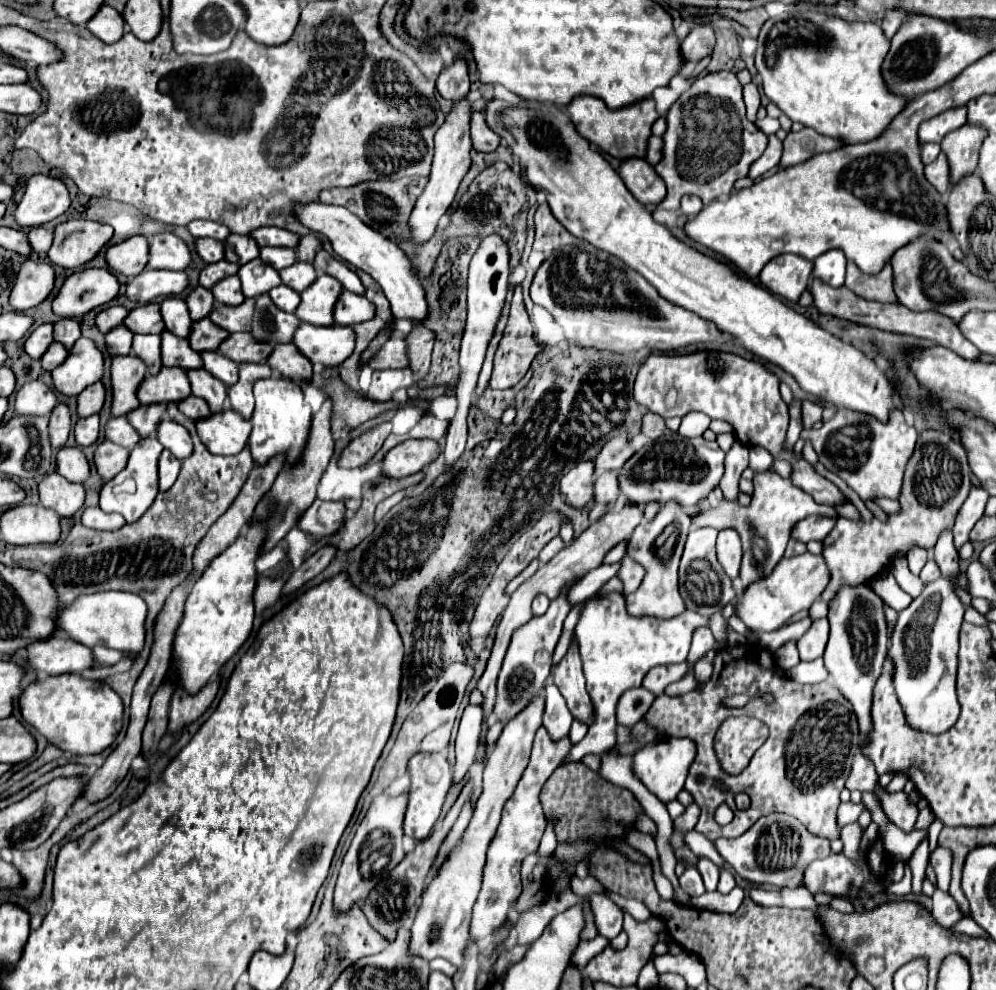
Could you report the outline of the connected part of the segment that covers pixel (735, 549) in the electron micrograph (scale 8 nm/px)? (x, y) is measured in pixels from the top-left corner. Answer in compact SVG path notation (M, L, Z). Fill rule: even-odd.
M723 530L717 538L717 560L723 566L725 574L729 578L735 578L739 574L741 566L741 542L735 530Z

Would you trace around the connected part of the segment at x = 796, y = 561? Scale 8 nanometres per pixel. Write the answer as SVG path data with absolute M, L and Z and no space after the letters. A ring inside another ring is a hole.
M809 552L793 558L783 558L769 576L755 580L745 588L739 602L735 602L735 616L739 616L749 630L755 634L765 634L781 628L793 614L807 610L815 598L825 590L829 582L829 570L823 556L813 556Z

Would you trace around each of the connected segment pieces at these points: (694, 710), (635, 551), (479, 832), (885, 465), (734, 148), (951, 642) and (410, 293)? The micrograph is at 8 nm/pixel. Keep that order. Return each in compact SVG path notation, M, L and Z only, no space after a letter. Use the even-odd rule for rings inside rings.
M741 644L719 650L713 662L715 670L711 680L703 682L701 686L683 696L655 698L645 718L667 736L687 736L695 740L697 756L691 764L685 790L695 798L701 808L695 830L711 842L715 842L719 836L737 838L751 824L755 824L759 816L771 812L795 816L805 824L809 832L827 840L835 840L839 838L839 794L845 788L845 780L849 776L853 754L859 742L855 712L851 704L847 704L845 696L841 696L841 692L829 682L809 686L779 676L775 672L773 654L757 646L759 644ZM729 694L747 694L749 702L743 708L729 708L723 704ZM765 694L773 696L771 704L763 700ZM731 716L759 718L769 726L767 742L757 750L749 766L737 776L729 776L723 772L713 748L715 732ZM699 774L705 778L703 782L699 782ZM715 780L721 780L727 786L727 792L721 792L715 786ZM739 792L747 792L751 796L753 802L749 810L735 808L735 794ZM723 802L727 802L727 806L735 814L733 822L727 826L719 826L715 822L715 810Z
M667 502L657 512L651 522L639 524L627 542L627 556L631 556L637 564L645 568L645 578L633 594L627 594L627 612L631 616L653 616L653 618L673 618L685 612L683 598L679 594L677 570L683 552L683 544L689 532L691 518L683 512L681 504Z
M535 696L529 702L525 712L519 712L513 720L509 720L495 744L495 750L487 758L485 772L483 772L483 794L477 800L473 818L463 834L463 842L459 850L453 850L449 860L441 866L439 874L429 882L423 892L421 906L415 914L415 922L411 926L411 942L409 942L409 956L421 956L423 960L431 962L433 958L445 958L451 964L461 968L461 954L469 942L469 920L471 910L479 894L481 886L481 872L485 864L487 846L499 826L501 810L507 798L513 794L531 754L531 744L535 738L537 728L541 726L545 710L545 698Z
M841 408L831 420L823 424L821 430L809 430L805 436L813 442L819 462L845 480L845 484L855 490L861 500L897 500L903 488L907 462L913 454L919 434L913 426L909 426L903 412L893 412L889 422L881 424L873 416Z
M711 72L703 78L697 78L691 84L691 88L683 92L679 100L669 108L665 118L667 118L667 130L663 134L663 158L655 166L655 170L667 184L667 196L655 206L655 210L657 208L679 210L679 200L685 194L699 196L703 204L709 204L711 200L721 196L729 196L733 190L733 182L737 178L747 176L751 162L763 154L769 142L767 134L763 134L753 122L747 120L745 104L741 98L741 84L733 72Z
M943 578L927 584L921 598L915 598L899 612L891 632L889 660L893 660L893 688L913 730L941 734L959 718L959 702L955 694L959 628L965 606L955 596L951 584Z
M297 202L293 206L293 218L299 220L311 232L323 234L331 242L331 246L339 254L339 258L343 258L347 264L371 274L375 278L375 282L383 288L387 300L391 302L391 310L393 310L395 318L423 320L427 316L425 292L421 288L419 278L415 274L411 274L411 270L413 270L411 262L407 260L403 250L397 248L397 244L393 244L385 236L381 236L381 232L363 224L355 214L347 212L343 206L323 204L323 202L309 202L309 204Z

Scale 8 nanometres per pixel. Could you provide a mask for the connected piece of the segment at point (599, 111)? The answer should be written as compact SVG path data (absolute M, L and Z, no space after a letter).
M579 96L579 98L573 98L569 102L567 112L569 112L573 124L577 126L577 132L583 138L587 138L589 142L593 142L601 150L613 154L619 160L625 160L629 156L637 156L637 158L645 156L647 138L651 136L651 126L661 116L655 110L655 104L653 104L651 98L643 98L643 100L637 100L637 102L629 104L629 106L611 110L611 108L607 108L607 104L601 98Z

